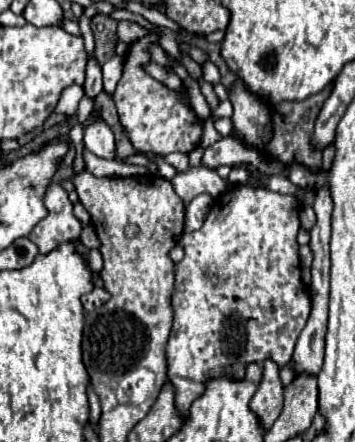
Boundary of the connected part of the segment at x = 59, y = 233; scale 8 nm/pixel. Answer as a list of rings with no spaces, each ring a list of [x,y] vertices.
[[[52,181],[46,187],[44,205],[48,209],[48,215],[38,225],[34,225],[34,229],[28,235],[28,239],[36,243],[40,253],[48,253],[62,241],[80,237],[82,231],[80,221],[72,213],[72,203],[68,199],[68,193],[56,181]]]

